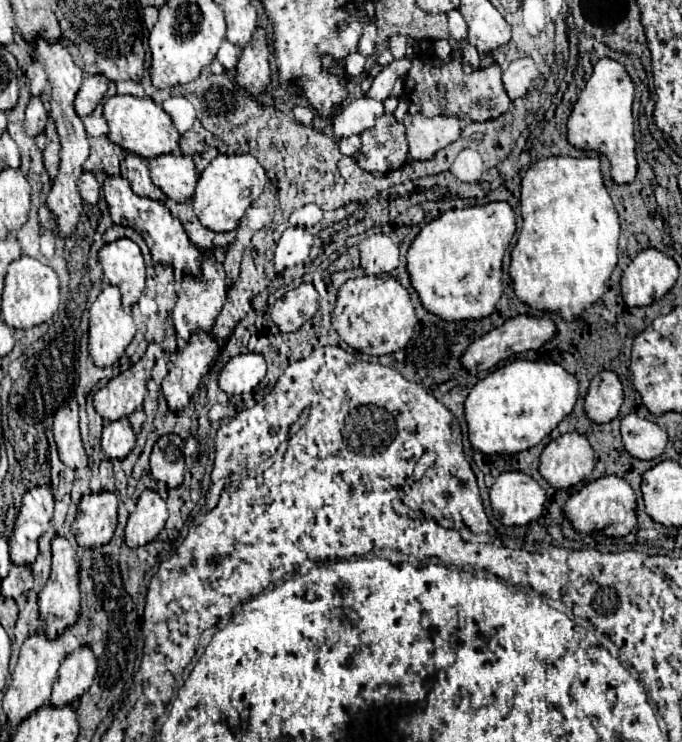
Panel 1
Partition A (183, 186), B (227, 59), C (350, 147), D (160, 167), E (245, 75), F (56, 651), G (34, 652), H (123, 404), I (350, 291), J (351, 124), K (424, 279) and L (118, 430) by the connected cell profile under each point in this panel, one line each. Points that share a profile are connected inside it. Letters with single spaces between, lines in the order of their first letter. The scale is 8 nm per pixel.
A D
B
C
E
F G
H
I
J
K
L

